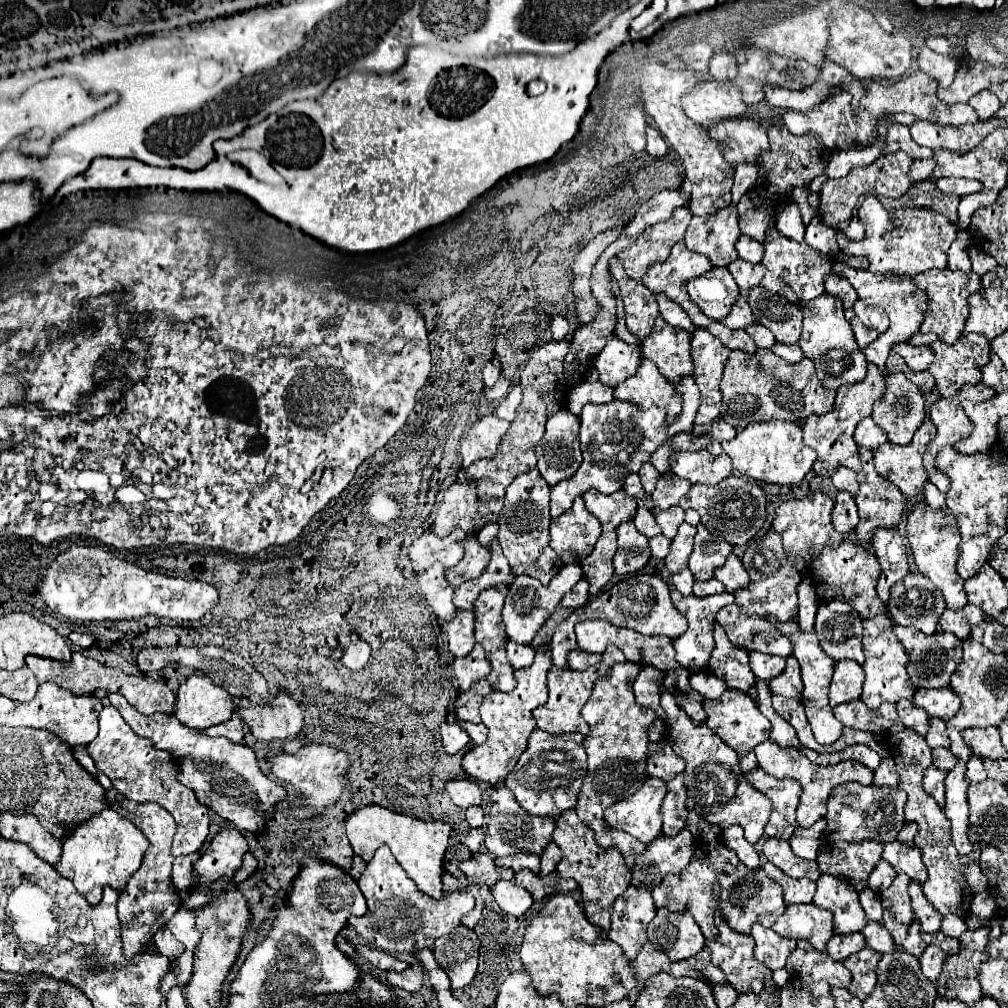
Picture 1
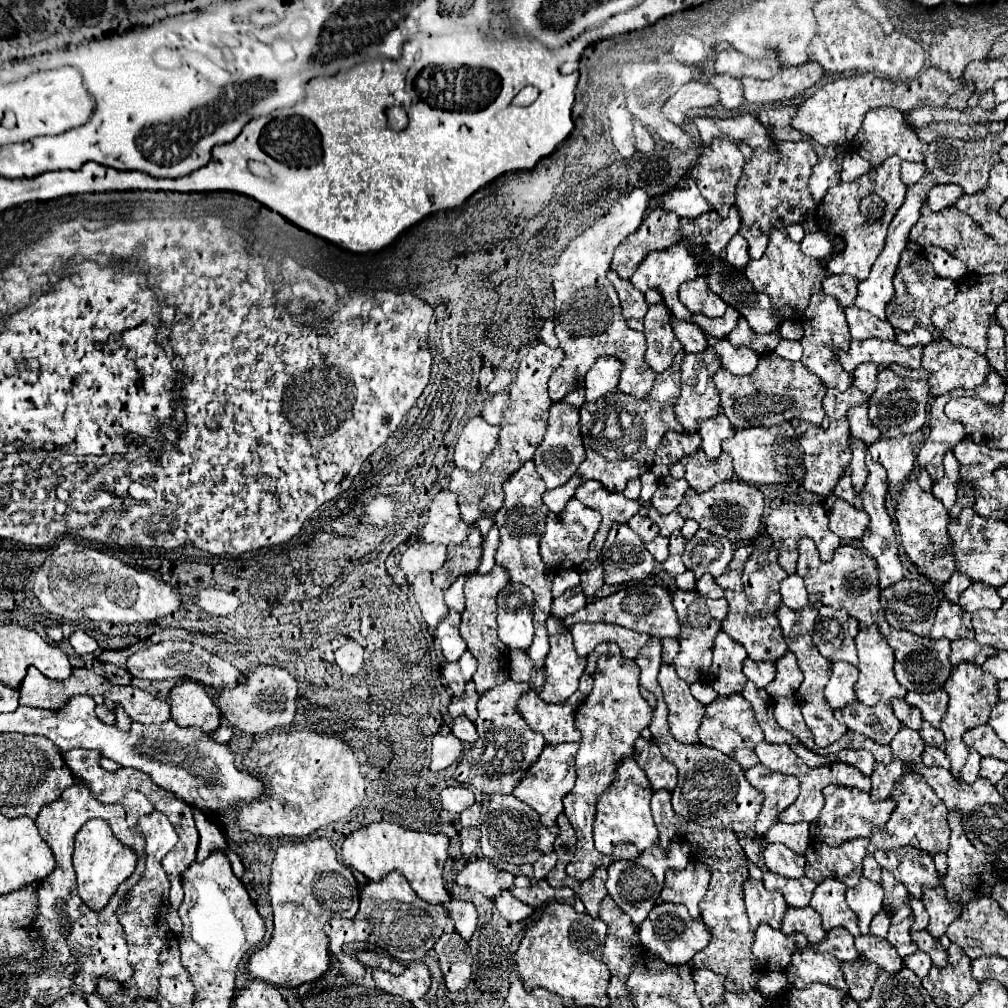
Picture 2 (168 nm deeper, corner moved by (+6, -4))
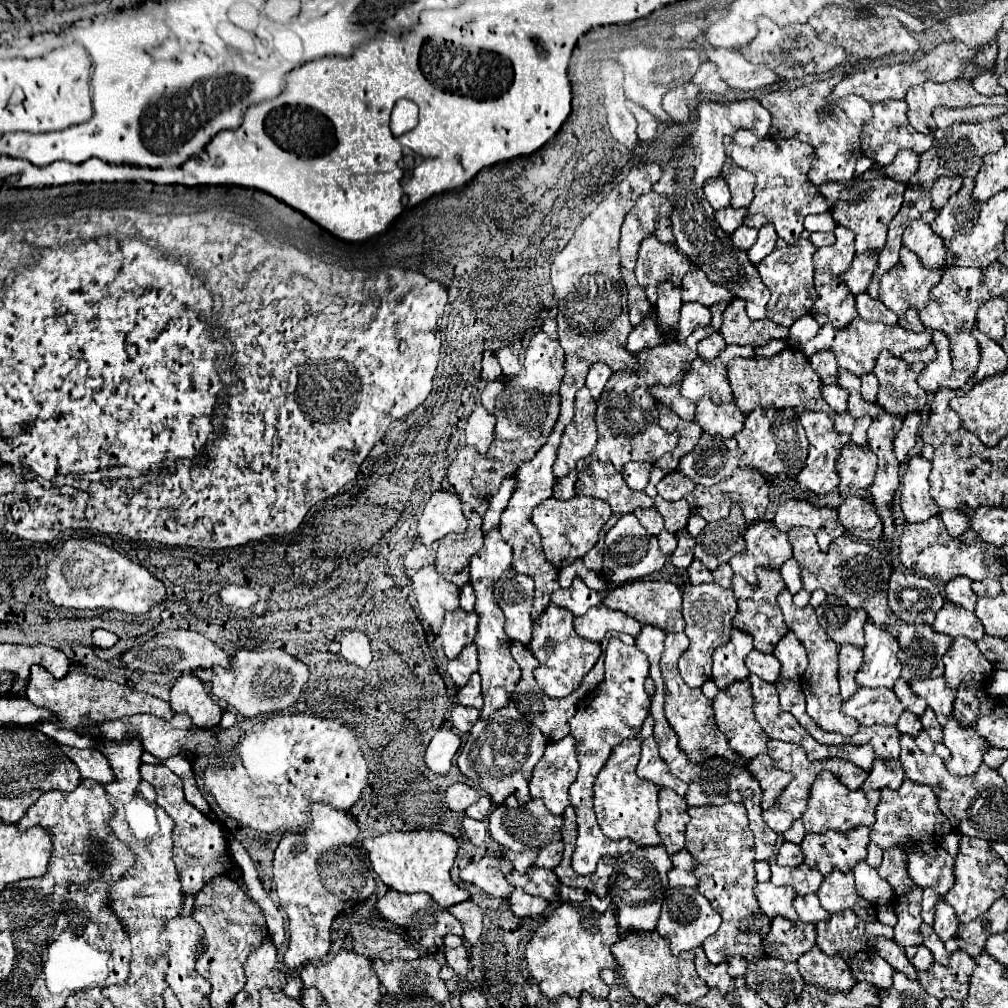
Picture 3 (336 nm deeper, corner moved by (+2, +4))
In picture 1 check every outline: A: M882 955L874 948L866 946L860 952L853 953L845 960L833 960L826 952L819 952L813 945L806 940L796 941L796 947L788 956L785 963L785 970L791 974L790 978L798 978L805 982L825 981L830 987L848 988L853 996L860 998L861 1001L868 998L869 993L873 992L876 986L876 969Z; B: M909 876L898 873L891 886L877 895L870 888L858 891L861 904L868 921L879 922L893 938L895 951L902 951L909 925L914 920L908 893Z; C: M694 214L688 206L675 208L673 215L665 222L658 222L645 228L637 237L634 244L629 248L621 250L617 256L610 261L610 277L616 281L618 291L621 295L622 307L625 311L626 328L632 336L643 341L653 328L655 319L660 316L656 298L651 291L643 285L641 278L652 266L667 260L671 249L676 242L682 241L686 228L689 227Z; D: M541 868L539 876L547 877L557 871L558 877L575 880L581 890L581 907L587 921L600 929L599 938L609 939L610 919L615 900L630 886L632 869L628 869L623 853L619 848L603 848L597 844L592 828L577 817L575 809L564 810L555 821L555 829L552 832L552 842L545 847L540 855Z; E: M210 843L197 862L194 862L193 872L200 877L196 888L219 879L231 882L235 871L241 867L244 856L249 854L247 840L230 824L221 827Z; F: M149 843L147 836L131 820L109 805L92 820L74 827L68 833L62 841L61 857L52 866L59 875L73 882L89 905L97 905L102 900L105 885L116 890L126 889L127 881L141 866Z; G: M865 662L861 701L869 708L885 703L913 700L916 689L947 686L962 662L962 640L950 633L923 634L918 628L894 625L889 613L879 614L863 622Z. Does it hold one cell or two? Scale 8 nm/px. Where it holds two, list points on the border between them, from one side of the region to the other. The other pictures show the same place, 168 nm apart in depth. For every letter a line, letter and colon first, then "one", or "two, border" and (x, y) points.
A: two, border (842, 961), (850, 975), (848, 987)
B: two, border (880, 895), (881, 909), (882, 922)
C: two, border (618, 256), (624, 271), (633, 279), (640, 281)
D: two, border (552, 841), (561, 850), (561, 857), (556, 869)
E: one
F: one
G: two, border (894, 625), (893, 632), (908, 655), (906, 672), (911, 683), (916, 688)

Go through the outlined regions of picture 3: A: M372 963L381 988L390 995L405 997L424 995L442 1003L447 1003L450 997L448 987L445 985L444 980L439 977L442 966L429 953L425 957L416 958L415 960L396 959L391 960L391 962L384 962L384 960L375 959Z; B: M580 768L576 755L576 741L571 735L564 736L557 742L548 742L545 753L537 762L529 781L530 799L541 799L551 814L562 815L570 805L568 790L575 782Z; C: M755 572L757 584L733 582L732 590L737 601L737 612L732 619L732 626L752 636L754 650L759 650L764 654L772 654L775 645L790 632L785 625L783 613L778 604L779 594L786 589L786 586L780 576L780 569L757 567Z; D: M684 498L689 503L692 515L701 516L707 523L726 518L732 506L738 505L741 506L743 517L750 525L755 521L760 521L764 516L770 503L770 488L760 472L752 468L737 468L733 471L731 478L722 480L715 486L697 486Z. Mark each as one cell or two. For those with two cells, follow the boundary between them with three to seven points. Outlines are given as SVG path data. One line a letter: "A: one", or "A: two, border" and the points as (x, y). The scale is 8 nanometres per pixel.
A: one
B: one
C: one
D: one

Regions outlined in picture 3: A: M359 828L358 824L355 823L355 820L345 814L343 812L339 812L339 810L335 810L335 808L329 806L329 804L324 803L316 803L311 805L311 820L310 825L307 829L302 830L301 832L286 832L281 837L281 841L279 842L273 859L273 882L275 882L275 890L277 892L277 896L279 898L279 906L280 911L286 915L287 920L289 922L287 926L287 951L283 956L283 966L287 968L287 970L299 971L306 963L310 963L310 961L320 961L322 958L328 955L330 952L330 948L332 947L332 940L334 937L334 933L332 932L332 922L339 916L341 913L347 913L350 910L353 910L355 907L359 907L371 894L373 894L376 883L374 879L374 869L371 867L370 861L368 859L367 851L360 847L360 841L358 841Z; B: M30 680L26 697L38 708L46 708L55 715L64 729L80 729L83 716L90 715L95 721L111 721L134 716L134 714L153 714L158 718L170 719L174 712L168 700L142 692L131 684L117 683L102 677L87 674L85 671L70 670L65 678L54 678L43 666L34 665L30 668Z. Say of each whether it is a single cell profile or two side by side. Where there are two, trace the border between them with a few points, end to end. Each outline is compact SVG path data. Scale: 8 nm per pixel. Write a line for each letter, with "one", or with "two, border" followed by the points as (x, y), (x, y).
A: one
B: one

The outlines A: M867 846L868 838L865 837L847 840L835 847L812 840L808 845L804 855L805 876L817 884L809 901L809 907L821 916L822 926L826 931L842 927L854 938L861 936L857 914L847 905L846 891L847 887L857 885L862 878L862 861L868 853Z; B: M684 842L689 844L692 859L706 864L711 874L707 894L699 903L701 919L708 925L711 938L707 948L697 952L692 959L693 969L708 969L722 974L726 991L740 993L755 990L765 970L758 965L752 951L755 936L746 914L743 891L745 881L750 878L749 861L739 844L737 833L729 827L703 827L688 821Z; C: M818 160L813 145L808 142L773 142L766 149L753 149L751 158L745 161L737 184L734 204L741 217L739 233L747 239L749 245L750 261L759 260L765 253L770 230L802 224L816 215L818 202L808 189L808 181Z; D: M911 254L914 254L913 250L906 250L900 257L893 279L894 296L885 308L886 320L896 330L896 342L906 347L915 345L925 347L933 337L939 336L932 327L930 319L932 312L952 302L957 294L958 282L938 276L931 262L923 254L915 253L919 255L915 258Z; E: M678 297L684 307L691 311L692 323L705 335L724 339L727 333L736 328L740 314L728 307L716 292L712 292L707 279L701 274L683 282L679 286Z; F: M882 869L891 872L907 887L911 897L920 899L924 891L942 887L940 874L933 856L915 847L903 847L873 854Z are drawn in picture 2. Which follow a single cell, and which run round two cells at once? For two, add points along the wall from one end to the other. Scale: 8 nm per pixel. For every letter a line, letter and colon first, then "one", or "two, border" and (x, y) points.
A: two, border (818, 885), (826, 877), (833, 877), (839, 879), (847, 886)
B: one
C: two, border (742, 225), (756, 225), (767, 235)
D: two, border (896, 331), (907, 330), (915, 325), (919, 325), (924, 327), (933, 336)
E: two, border (728, 307), (719, 317), (693, 316)
F: one

